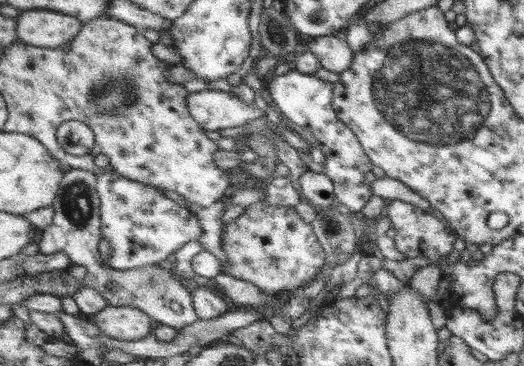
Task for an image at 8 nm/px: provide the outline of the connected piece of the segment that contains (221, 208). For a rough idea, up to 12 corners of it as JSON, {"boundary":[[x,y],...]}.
{"boundary":[[231,193],[195,213],[201,235],[195,241],[225,265],[221,249],[221,215]]}

